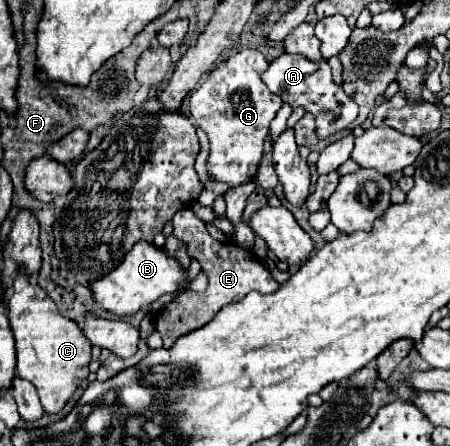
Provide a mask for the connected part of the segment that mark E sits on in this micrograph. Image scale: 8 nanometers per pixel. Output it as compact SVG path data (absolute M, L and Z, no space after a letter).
M182 208L178 214L174 214L172 224L174 224L174 236L186 244L188 256L196 256L202 272L208 276L208 288L204 292L186 290L174 302L170 302L162 312L156 314L154 326L162 334L164 348L172 348L172 344L180 336L202 328L216 316L216 312L220 308L242 300L248 292L256 290L260 294L270 294L280 288L280 284L272 278L272 274L260 264L260 260L250 250L244 250L232 242L214 240L208 234L206 224L202 220L198 220L190 208Z

